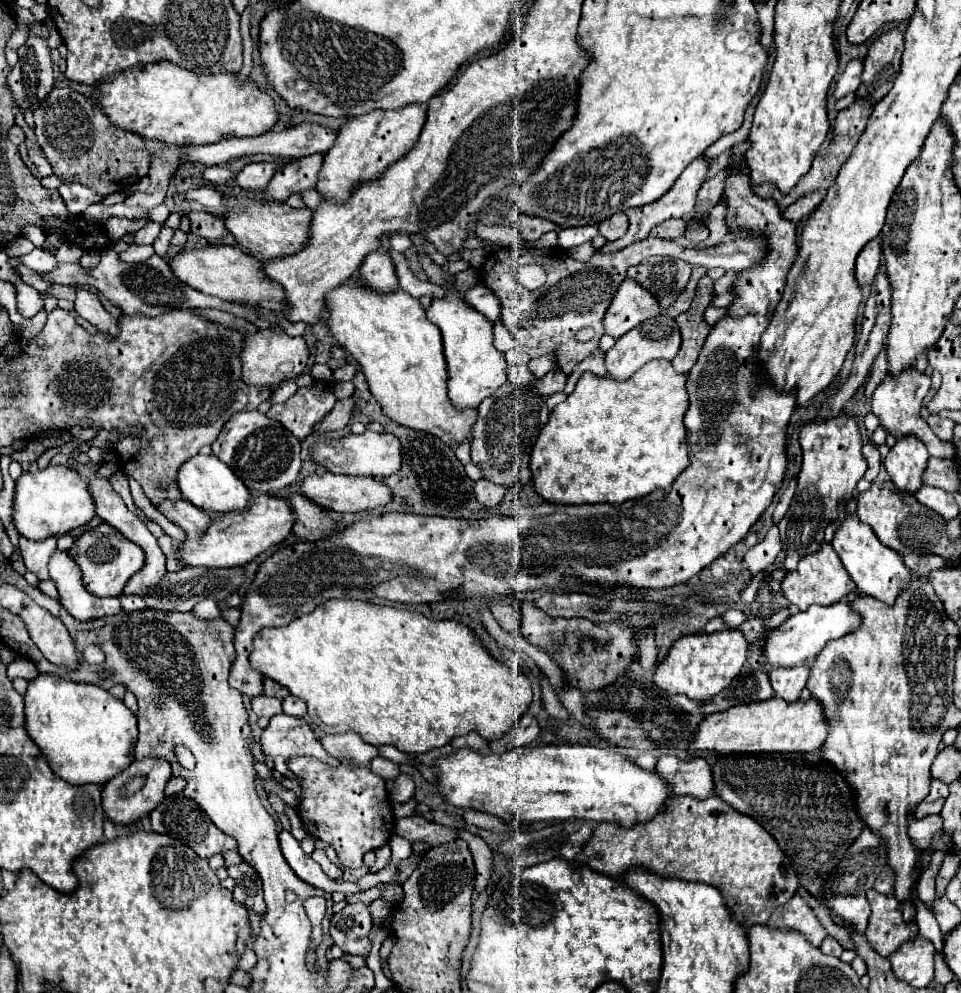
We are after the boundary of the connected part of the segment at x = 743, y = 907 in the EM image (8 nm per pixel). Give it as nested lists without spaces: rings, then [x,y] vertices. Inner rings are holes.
[[[672,796],[654,818],[624,828],[602,822],[590,842],[576,858],[582,864],[620,878],[628,866],[644,866],[660,876],[676,876],[716,886],[734,920],[744,928],[766,924],[770,914],[786,904],[798,888],[796,872],[782,854],[776,840],[746,814],[740,814],[720,796],[698,800],[694,796]]]

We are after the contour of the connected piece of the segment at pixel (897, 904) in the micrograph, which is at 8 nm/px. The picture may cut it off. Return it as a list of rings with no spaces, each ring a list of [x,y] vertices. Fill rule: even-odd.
[[[868,890],[866,898],[872,906],[872,914],[868,918],[868,928],[864,934],[880,956],[892,956],[904,940],[918,936],[916,922],[904,922],[904,906],[900,900],[896,900],[894,894],[880,894],[876,890]]]

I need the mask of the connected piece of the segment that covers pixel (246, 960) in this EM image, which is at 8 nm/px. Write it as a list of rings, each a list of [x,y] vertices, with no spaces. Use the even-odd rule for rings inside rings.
[[[248,946],[246,950],[244,950],[244,954],[240,956],[240,960],[238,960],[238,970],[250,970],[252,966],[254,966],[254,962],[256,962],[256,954],[254,954],[254,950]]]

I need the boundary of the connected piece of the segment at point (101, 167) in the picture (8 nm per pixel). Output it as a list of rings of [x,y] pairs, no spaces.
[[[54,88],[46,100],[40,102],[40,106],[34,110],[34,128],[38,144],[42,146],[54,174],[62,182],[80,182],[94,190],[96,194],[114,194],[122,188],[122,180],[130,178],[130,184],[134,184],[138,178],[148,174],[150,166],[150,154],[142,144],[142,138],[138,134],[126,132],[118,126],[112,126],[108,116],[102,112],[102,108],[88,96],[72,90],[72,88]]]

